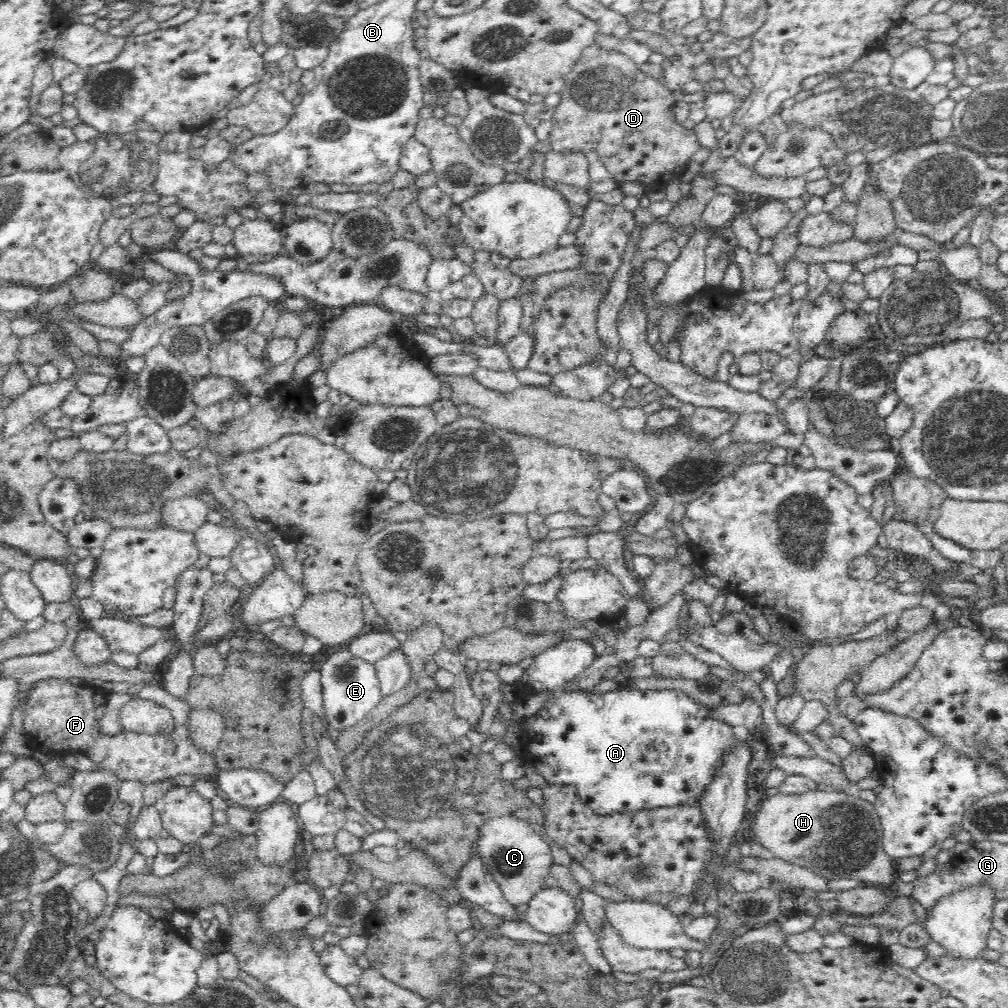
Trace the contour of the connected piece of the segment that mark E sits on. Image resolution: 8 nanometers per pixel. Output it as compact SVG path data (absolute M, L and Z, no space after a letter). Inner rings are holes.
M347 644L328 656L320 657L322 704L328 729L330 732L349 730L361 722L383 699L379 691L376 667L371 662L352 654Z

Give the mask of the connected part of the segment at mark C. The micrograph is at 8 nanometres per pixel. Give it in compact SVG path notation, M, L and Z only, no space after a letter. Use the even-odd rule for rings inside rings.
M511 814L490 817L480 825L476 844L478 859L484 865L484 871L503 890L510 904L528 904L544 887L544 880L553 866L553 858L550 846L532 824Z

